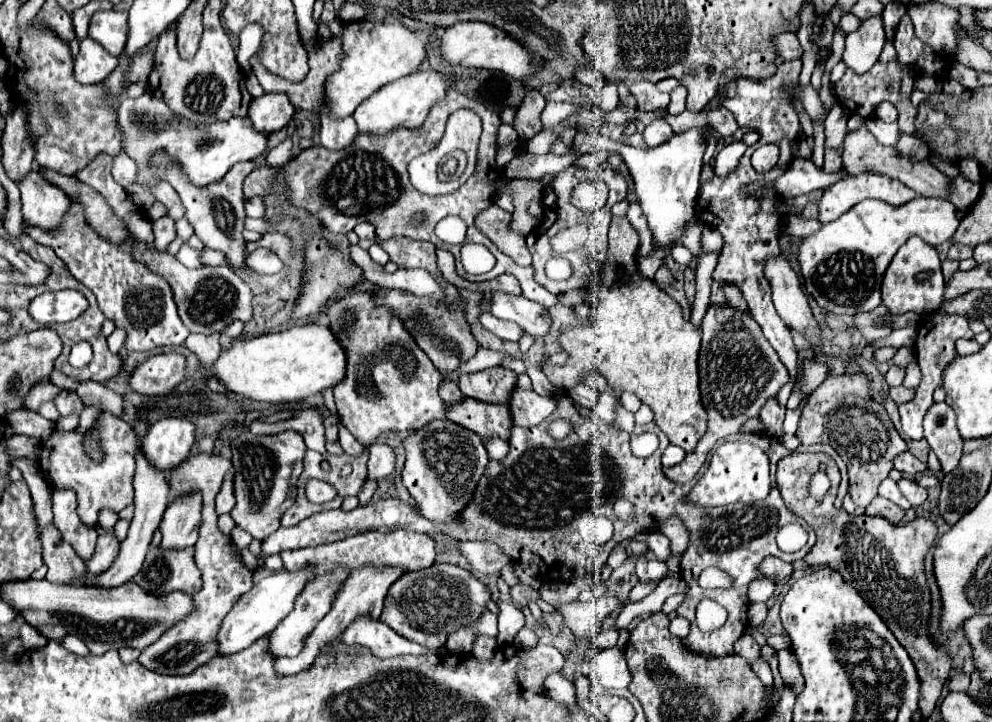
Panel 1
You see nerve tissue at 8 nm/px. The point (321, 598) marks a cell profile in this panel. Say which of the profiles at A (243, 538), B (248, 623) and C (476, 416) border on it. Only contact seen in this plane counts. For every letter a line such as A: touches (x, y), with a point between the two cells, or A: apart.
A: apart
B: touches (292, 607)
C: apart

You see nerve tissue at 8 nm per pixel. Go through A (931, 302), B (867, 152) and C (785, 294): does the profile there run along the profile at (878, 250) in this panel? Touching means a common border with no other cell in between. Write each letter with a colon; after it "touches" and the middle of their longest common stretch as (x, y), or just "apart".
A: touches (895, 254)
B: touches (930, 196)
C: touches (803, 286)

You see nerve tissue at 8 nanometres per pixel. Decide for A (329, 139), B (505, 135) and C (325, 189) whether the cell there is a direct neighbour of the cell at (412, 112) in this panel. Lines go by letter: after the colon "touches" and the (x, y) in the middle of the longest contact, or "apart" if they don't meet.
A: touches (355, 124)
B: apart
C: touches (406, 128)

